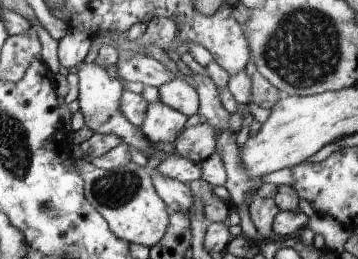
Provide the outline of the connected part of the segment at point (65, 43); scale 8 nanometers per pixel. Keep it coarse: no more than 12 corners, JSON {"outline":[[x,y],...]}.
{"outline":[[69,27],[58,44],[62,67],[78,67],[93,35]]}

